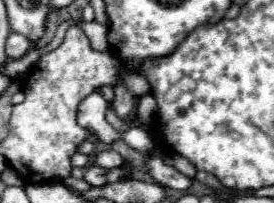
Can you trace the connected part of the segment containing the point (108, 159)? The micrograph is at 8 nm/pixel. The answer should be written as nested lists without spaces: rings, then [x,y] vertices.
[[[105,150],[105,152],[101,152],[101,154],[97,154],[95,156],[95,160],[93,160],[93,164],[95,166],[101,166],[101,168],[117,168],[117,166],[123,166],[123,156],[121,154],[117,154],[115,150]]]

